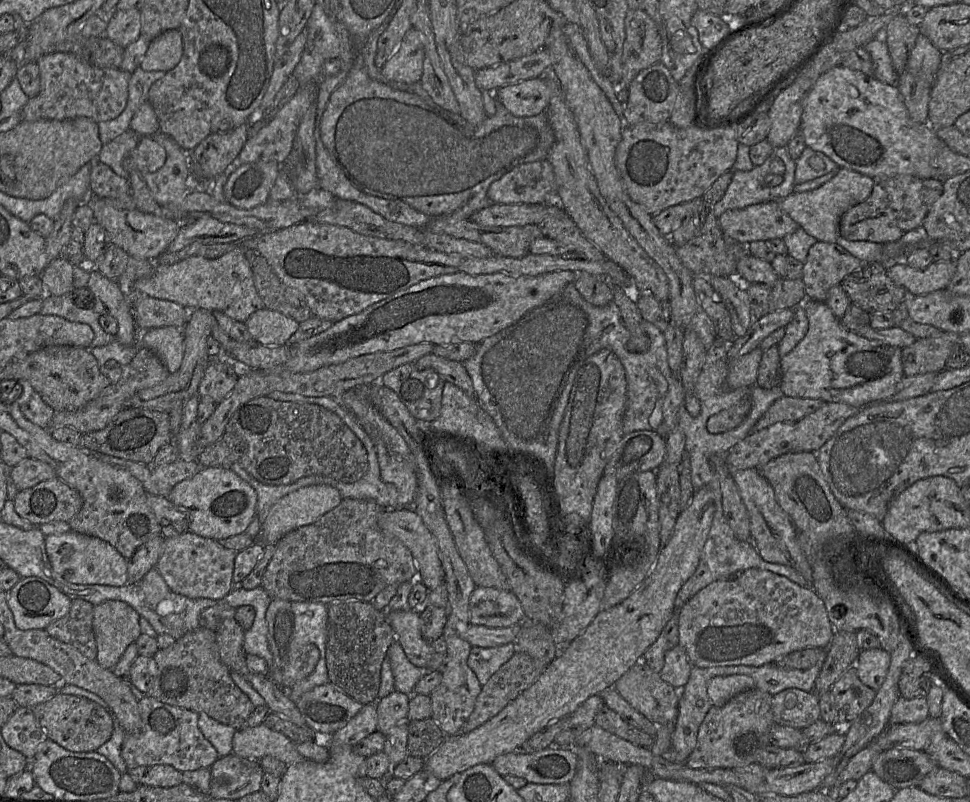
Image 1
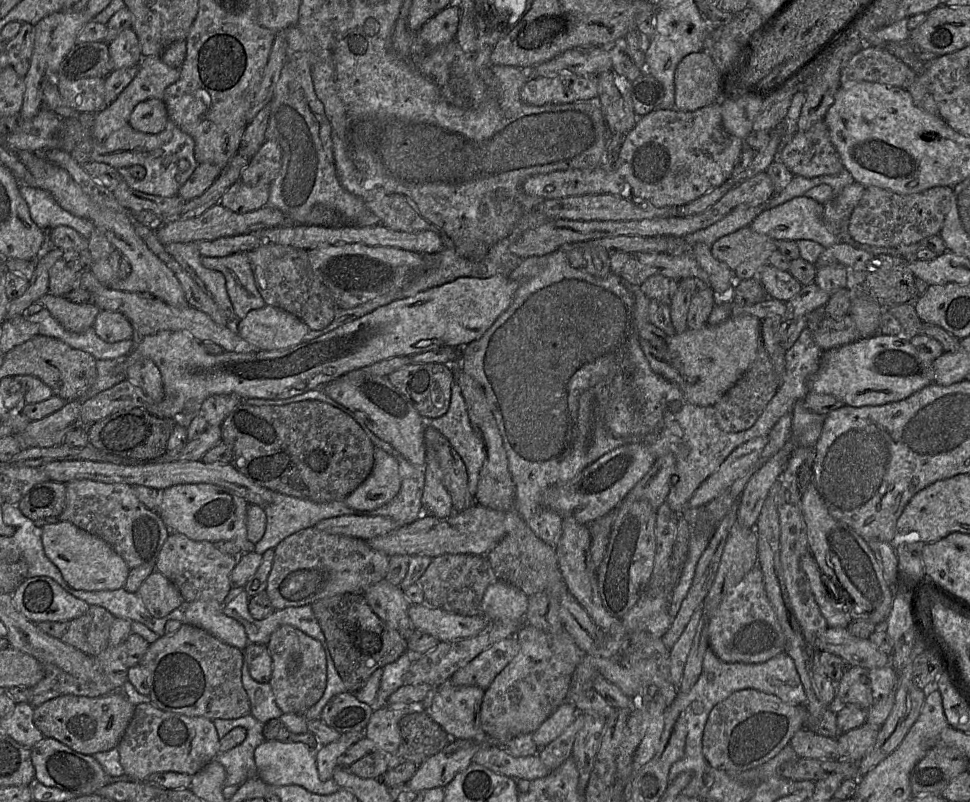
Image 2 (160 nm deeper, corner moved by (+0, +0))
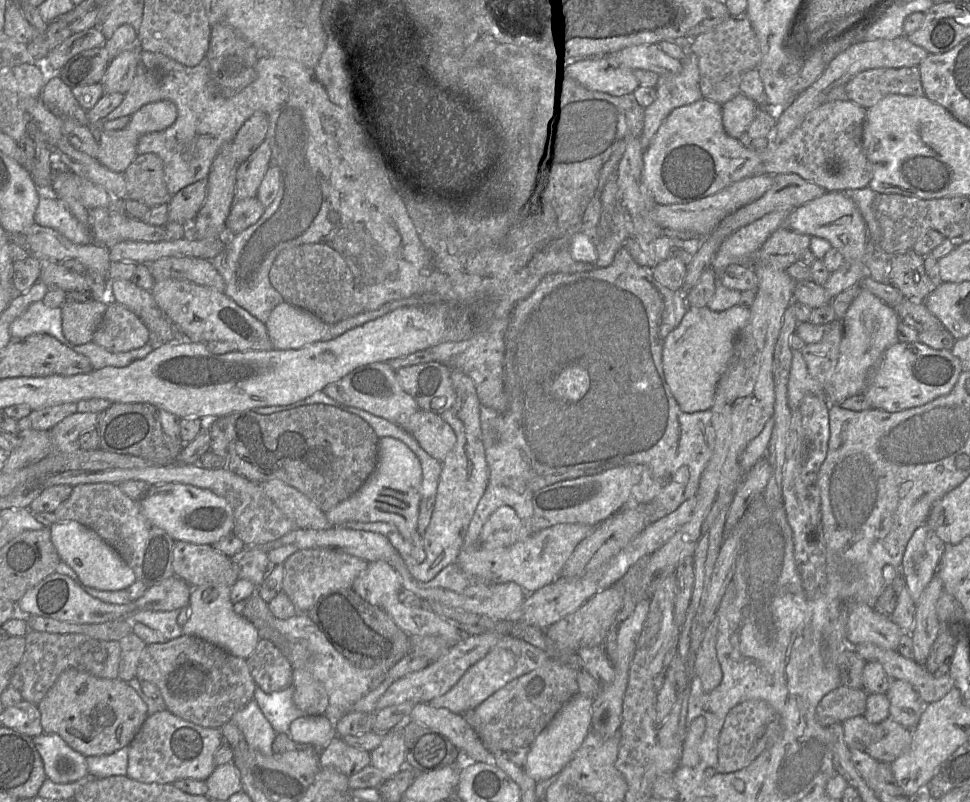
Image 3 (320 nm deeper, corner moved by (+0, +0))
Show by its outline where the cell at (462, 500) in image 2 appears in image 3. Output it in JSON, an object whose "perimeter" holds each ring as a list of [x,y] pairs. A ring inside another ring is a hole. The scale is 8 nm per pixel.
{"perimeter":[[[418,409],[403,429],[411,433],[430,456],[440,462],[446,458],[456,443],[456,435],[441,415]]]}

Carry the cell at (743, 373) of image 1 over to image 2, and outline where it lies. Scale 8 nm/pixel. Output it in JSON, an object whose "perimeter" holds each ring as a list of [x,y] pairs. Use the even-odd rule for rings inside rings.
{"perimeter":[[[735,315],[715,326],[706,324],[700,329],[687,328],[684,332],[671,336],[647,322],[638,331],[638,341],[654,373],[677,385],[690,403],[714,406],[756,359],[761,344],[761,320],[751,315]]]}

